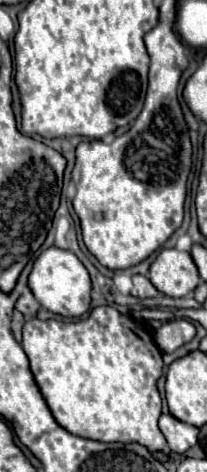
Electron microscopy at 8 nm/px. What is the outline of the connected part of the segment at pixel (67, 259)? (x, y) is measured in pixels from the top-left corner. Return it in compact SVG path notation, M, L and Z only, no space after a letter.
M49 247L43 251L37 261L33 263L31 275L29 275L29 287L35 295L35 299L49 309L51 313L63 315L63 317L81 317L91 309L91 277L85 265L77 259L75 253Z

